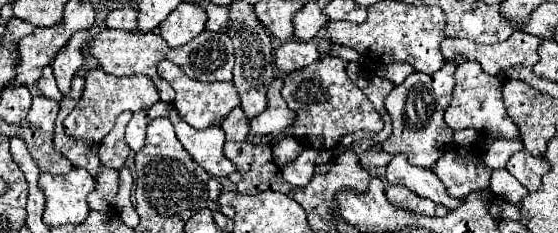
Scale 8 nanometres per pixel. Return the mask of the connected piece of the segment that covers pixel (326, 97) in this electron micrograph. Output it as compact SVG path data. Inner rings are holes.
M325 54L319 62L295 70L283 78L283 100L297 112L297 120L291 128L291 136L307 136L309 146L317 150L331 150L339 138L353 132L379 132L383 128L381 116L375 112L365 94L349 80L347 62L339 56Z

